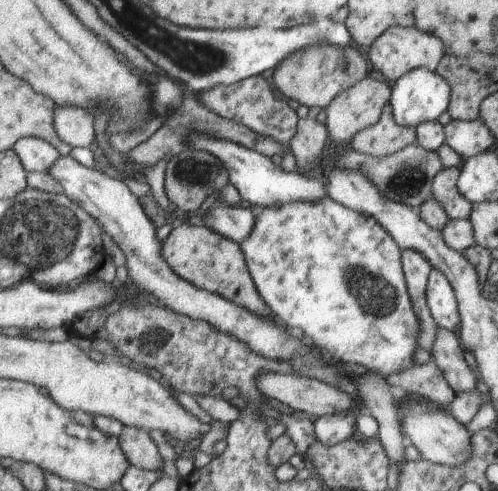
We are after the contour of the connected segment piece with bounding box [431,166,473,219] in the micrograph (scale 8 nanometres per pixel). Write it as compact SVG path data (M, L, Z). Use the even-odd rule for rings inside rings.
M445 167L434 177L431 198L435 199L449 219L467 219L473 211L473 204L463 198L455 188L455 180L460 170L455 167Z

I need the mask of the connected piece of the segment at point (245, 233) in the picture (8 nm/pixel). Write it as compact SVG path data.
M215 206L203 214L205 226L235 242L243 242L256 227L256 208L238 206Z

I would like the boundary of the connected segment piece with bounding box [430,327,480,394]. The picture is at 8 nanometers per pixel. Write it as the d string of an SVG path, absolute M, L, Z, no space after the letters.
M435 327L433 342L430 346L431 361L441 371L445 382L455 394L471 390L480 385L476 371L473 371L463 359L456 332Z

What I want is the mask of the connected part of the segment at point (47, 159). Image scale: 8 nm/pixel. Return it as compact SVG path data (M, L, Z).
M21 137L13 150L28 172L48 172L50 166L61 157L60 152L50 142L39 137Z

